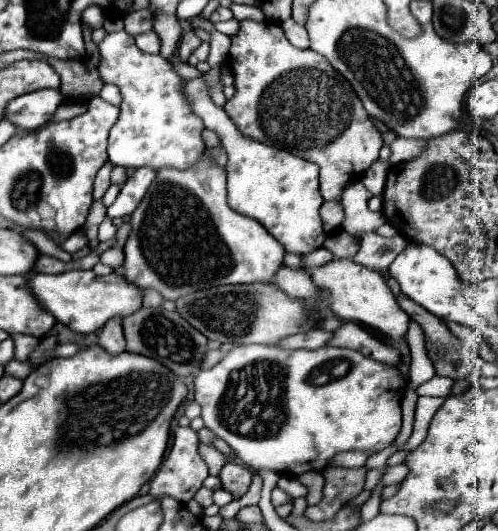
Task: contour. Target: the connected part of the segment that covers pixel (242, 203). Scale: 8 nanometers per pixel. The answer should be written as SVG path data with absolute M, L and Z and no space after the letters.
M204 79L186 81L184 87L192 109L202 115L206 129L212 129L220 135L222 147L228 153L228 205L264 225L264 229L274 235L290 253L308 255L322 247L326 231L320 219L320 205L324 203L318 189L318 165L306 159L296 159L286 151L278 151L270 145L264 145L254 139L246 139L234 127L226 111L212 103Z

